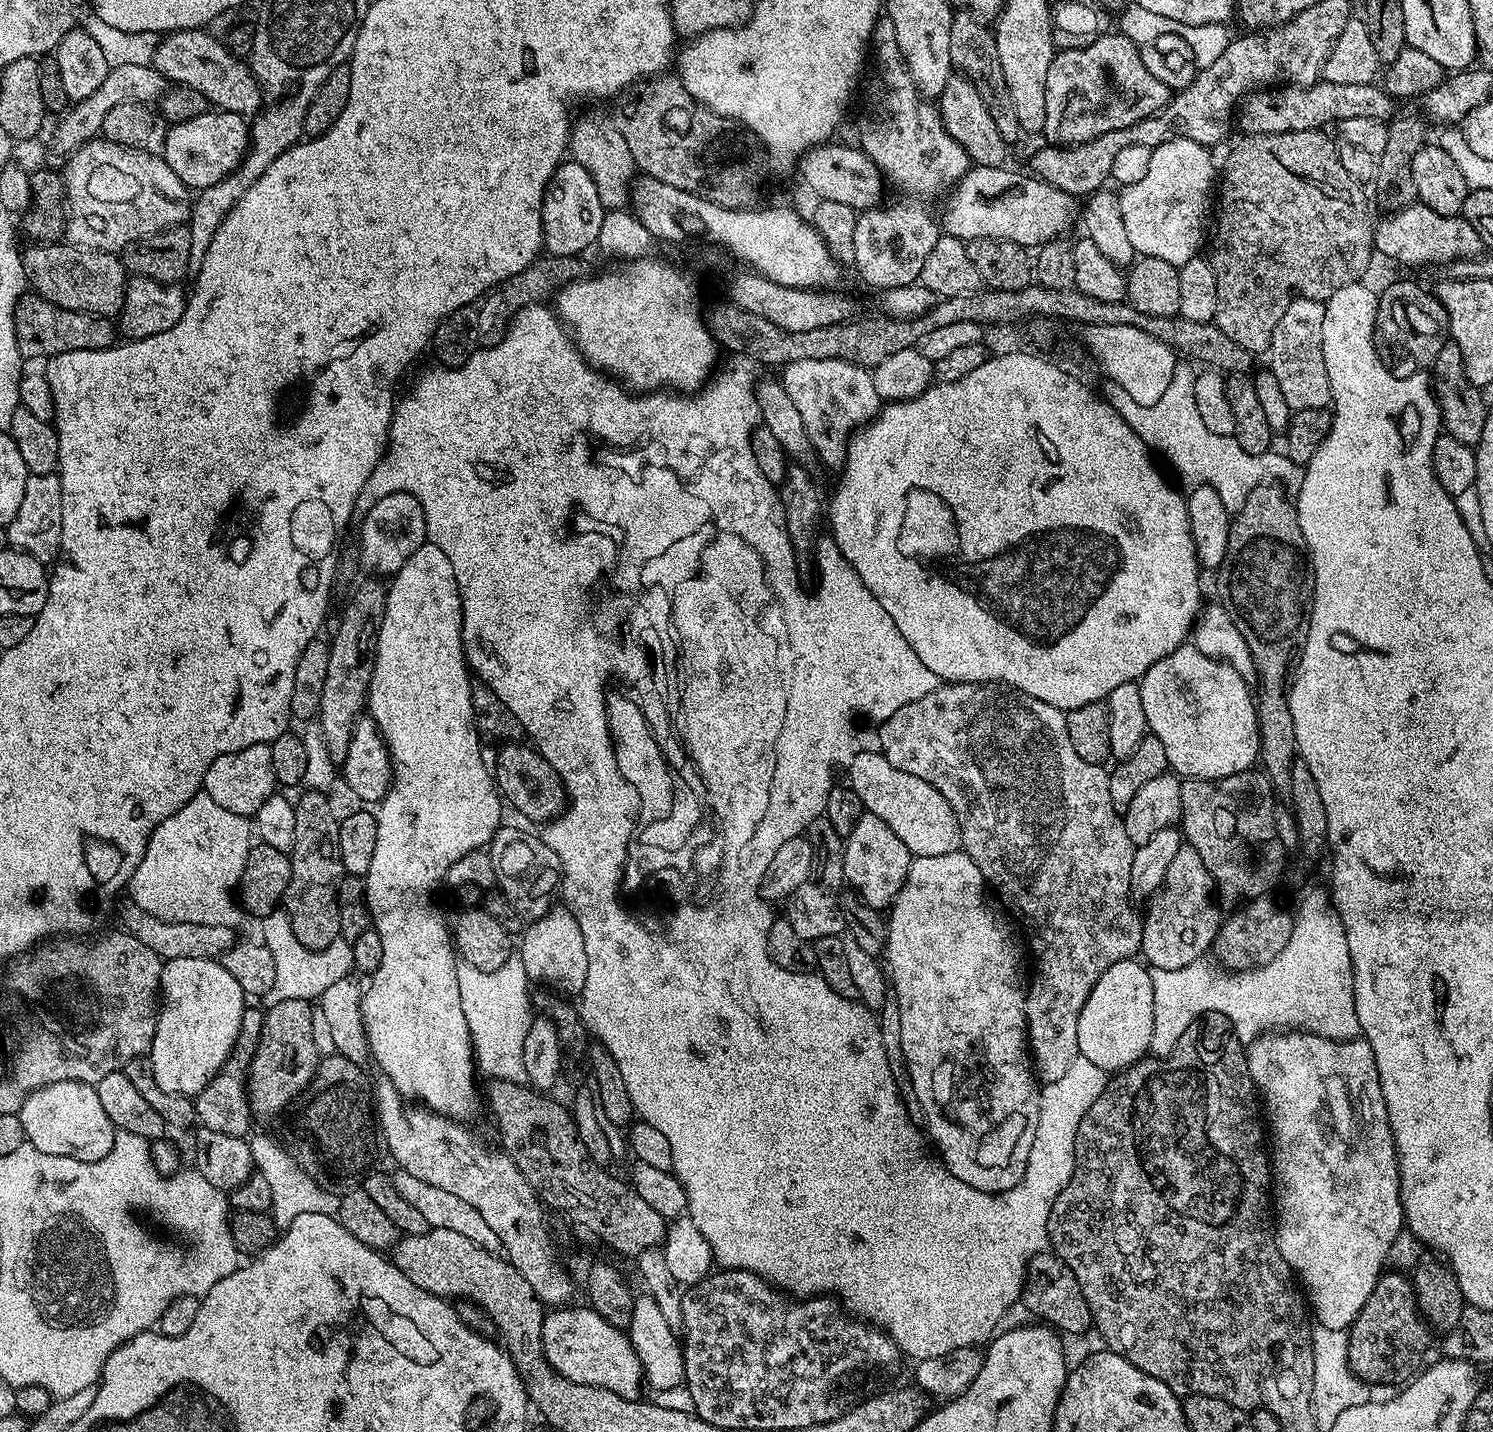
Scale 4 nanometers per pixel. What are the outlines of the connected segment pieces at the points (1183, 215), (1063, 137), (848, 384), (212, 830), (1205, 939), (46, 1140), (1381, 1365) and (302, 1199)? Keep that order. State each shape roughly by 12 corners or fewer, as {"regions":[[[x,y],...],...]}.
{"regions":[[[1186,138],[1118,192],[1140,256],[1201,255],[1218,169]],[[1102,35],[1046,70],[1049,145],[1168,104],[1137,41]],[[834,358],[783,365],[815,459],[843,469],[880,415],[871,371]],[[203,794],[156,825],[131,903],[236,926],[254,828]],[[1180,847],[1147,901],[1140,952],[1182,970],[1222,915],[1198,850]],[[54,1082],[19,1110],[42,1154],[106,1158],[117,1128],[95,1087]],[[1385,1271],[1347,1333],[1368,1386],[1403,1385],[1430,1335],[1411,1279]],[[266,1134],[250,1139],[257,1173],[273,1192],[271,1216],[287,1228],[306,1213],[337,1215],[320,1187]]]}

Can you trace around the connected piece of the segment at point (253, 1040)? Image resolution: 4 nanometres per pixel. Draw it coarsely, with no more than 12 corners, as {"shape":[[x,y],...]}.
{"shape":[[245,1007],[220,1072],[194,1098],[200,1128],[247,1137],[263,1007]]}

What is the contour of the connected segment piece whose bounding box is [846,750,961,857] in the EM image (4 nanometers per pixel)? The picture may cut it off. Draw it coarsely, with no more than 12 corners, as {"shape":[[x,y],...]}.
{"shape":[[879,750],[847,787],[913,857],[961,851],[958,818],[930,782]]}

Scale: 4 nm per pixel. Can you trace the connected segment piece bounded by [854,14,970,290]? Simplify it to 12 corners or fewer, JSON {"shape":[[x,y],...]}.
{"shape":[[886,14],[860,151],[901,204],[861,212],[854,271],[915,285],[942,234],[924,203],[969,170]]}

